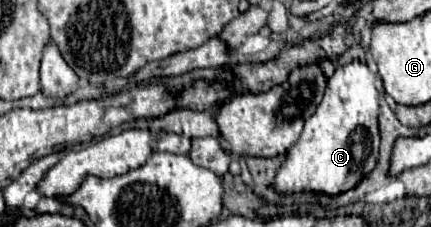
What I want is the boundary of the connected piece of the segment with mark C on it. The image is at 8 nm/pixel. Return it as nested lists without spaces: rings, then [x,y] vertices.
[[[351,61],[343,67],[337,67],[333,77],[327,81],[325,97],[317,111],[305,121],[299,141],[287,151],[285,163],[275,175],[275,189],[281,193],[295,193],[295,191],[317,191],[337,195],[355,187],[377,163],[379,153],[379,89],[375,73],[363,61]]]

